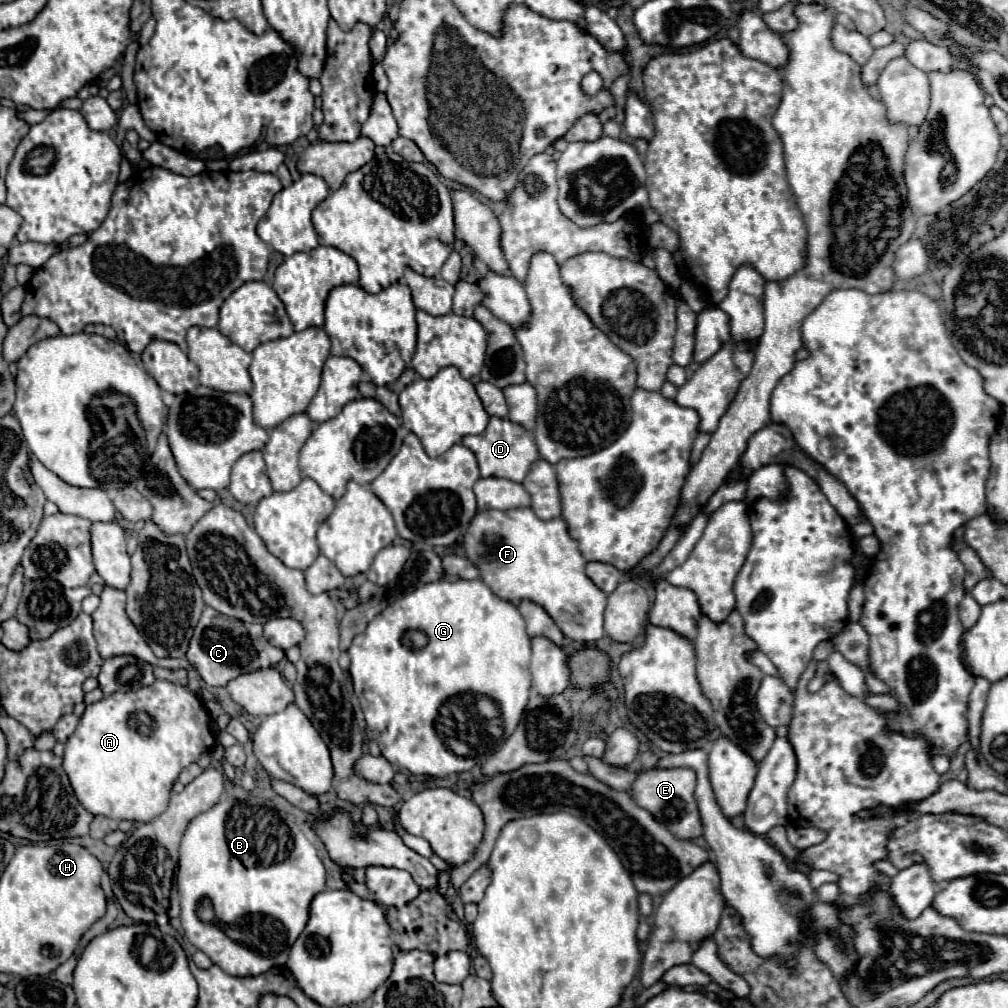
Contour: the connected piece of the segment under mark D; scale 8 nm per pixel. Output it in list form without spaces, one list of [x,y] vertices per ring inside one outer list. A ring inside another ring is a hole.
[[[490,417],[490,423],[484,433],[468,435],[462,439],[462,443],[476,455],[482,477],[508,477],[510,481],[522,481],[532,463],[540,457],[532,431],[524,429],[520,423],[502,417]]]

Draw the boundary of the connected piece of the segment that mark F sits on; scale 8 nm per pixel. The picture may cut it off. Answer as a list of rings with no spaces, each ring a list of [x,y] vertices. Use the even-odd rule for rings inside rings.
[[[530,507],[478,511],[464,533],[464,549],[498,597],[536,601],[572,641],[592,643],[604,635],[606,595],[586,577],[586,561],[562,517],[542,521]]]

